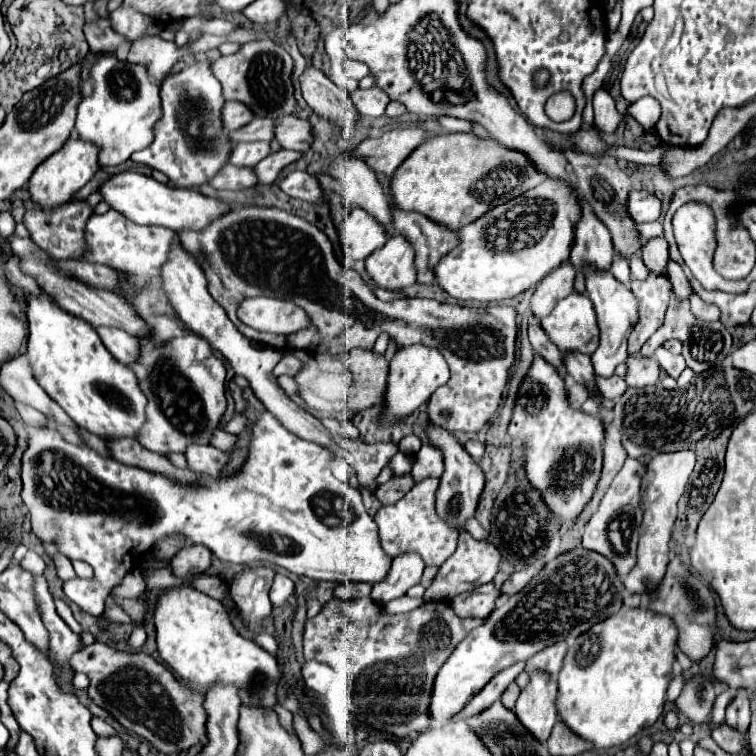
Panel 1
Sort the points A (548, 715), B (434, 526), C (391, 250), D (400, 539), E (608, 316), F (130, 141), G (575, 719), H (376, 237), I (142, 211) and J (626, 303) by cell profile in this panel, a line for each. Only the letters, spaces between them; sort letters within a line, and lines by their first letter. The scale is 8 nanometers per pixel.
A
B D
C
E J
F
G
H
I

